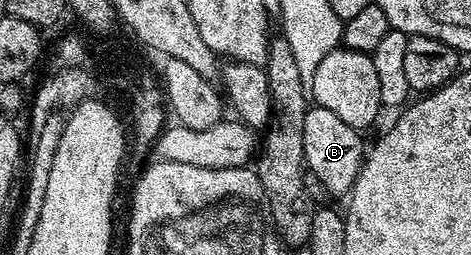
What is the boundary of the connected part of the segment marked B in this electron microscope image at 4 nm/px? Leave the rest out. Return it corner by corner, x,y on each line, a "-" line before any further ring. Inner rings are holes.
314,105
307,108
303,123
303,155
307,170
314,172
314,177
330,193
349,194
354,188
354,181
362,169
364,160
363,134
348,127
344,119
339,119
333,111

